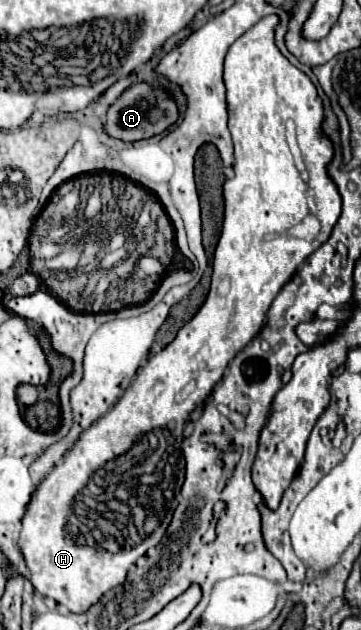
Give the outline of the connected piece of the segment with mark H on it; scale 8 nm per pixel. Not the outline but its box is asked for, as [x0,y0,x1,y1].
[18,16,342,614]

